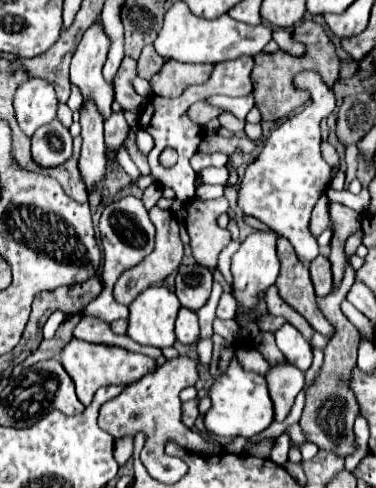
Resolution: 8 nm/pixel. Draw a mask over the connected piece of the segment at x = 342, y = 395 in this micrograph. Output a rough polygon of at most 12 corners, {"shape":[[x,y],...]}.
{"shape":[[338,310],[324,364],[306,392],[302,430],[320,450],[356,450],[350,388],[358,330]]}

